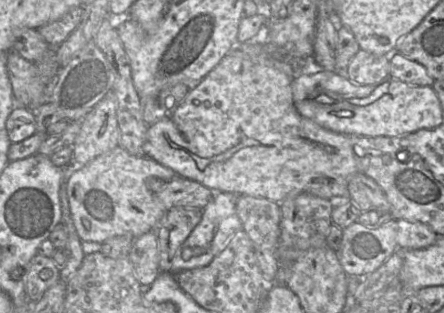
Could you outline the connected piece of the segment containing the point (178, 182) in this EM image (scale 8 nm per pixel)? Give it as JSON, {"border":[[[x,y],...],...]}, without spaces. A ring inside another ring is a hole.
{"border":[[[174,176],[166,181],[164,188],[156,197],[165,209],[199,208],[203,209],[214,198],[212,190],[197,181]]]}

